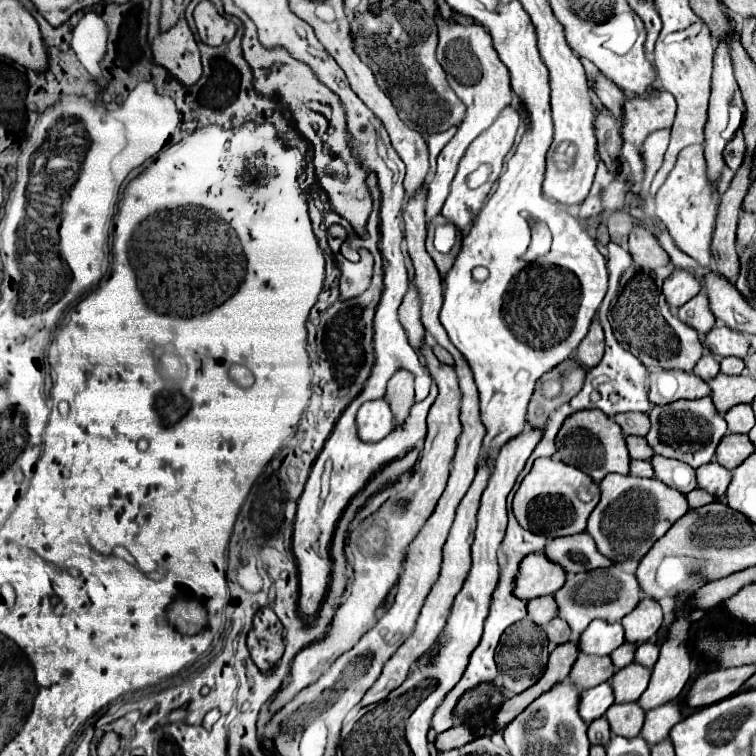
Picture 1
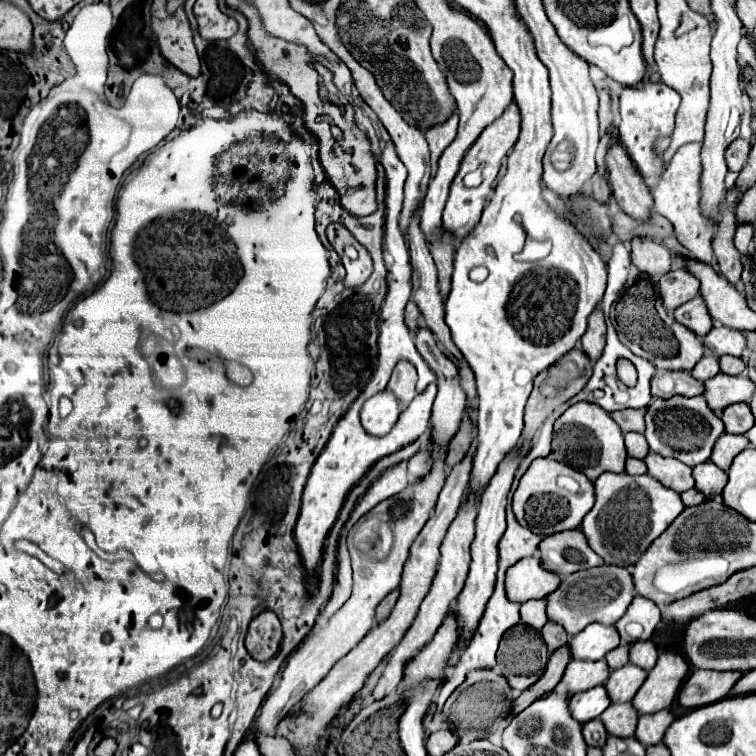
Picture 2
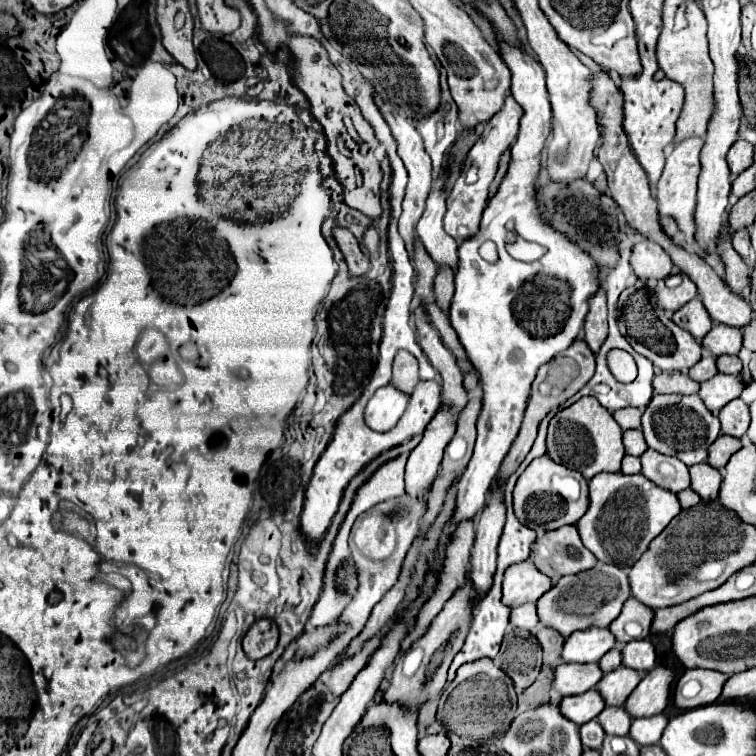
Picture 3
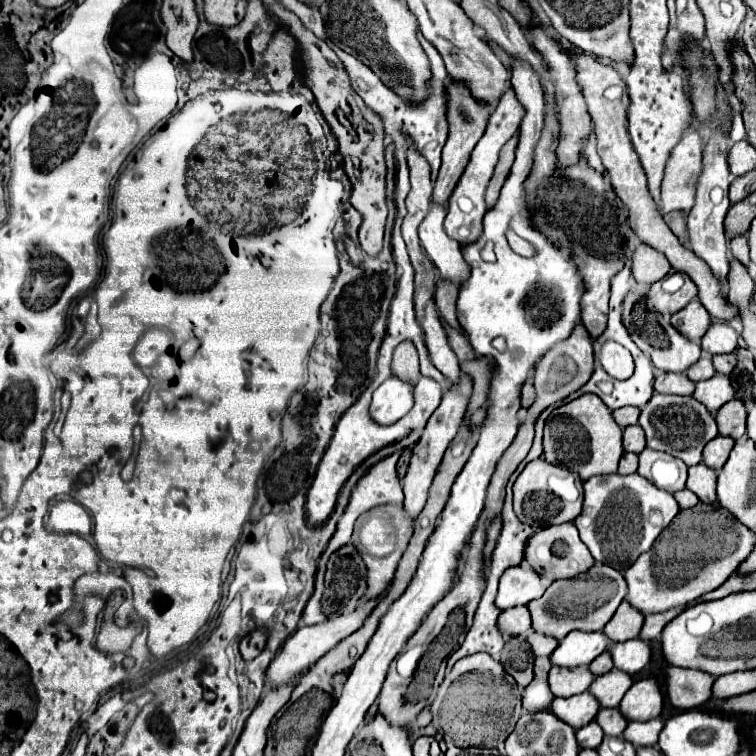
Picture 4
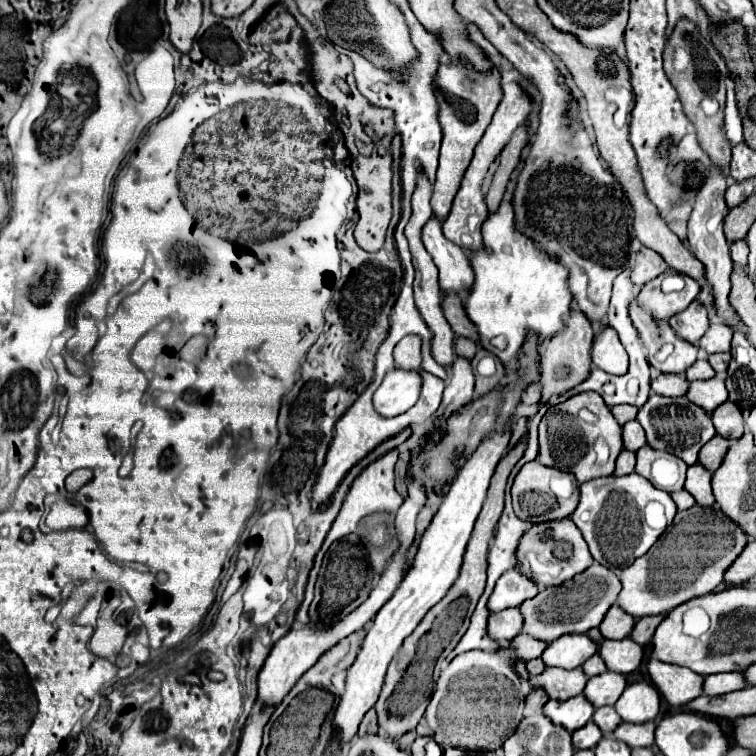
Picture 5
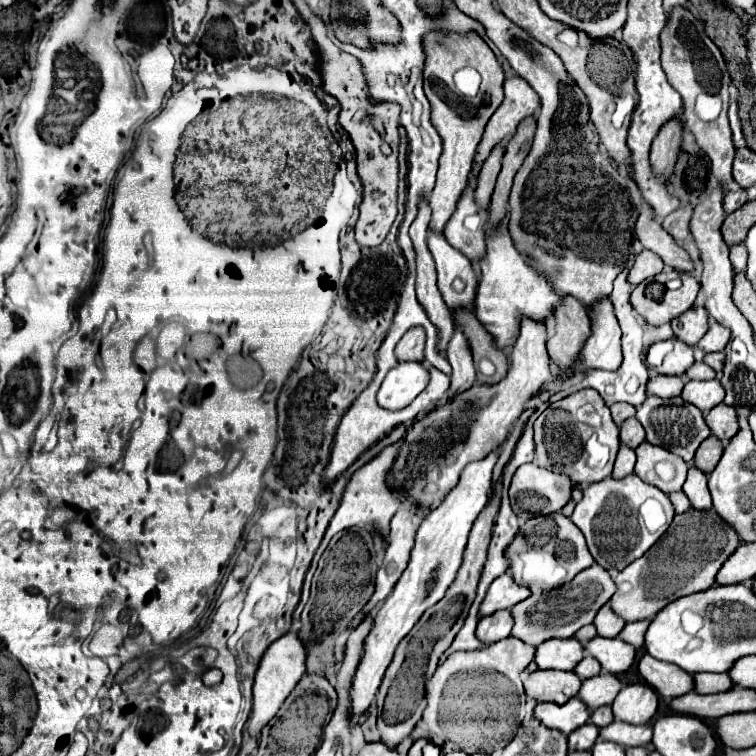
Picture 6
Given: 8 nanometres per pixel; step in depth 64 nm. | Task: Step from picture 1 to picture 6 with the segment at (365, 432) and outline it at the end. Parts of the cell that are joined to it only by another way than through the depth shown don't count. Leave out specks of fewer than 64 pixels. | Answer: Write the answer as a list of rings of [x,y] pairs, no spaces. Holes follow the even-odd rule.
[[[400,362],[386,374],[376,396],[378,404],[386,410],[400,410],[428,386],[428,380],[430,372],[422,362]]]

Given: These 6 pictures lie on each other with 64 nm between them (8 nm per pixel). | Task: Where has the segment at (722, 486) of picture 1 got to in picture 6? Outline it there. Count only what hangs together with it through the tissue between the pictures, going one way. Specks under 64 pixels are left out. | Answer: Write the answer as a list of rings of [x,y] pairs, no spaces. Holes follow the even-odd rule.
[[[690,468],[688,470],[688,478],[684,482],[684,494],[688,496],[690,500],[690,506],[696,508],[696,510],[708,510],[712,506],[710,502],[710,492],[708,492],[708,476],[702,474],[698,468]]]

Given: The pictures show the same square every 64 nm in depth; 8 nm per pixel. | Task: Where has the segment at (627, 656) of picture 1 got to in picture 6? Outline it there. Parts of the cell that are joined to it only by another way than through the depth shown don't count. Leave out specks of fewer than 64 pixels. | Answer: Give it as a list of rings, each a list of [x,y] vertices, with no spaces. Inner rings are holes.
[[[586,656],[584,660],[578,662],[578,666],[574,668],[574,672],[576,672],[578,678],[586,680],[586,678],[592,678],[592,676],[600,674],[600,664],[598,664],[598,660],[592,660],[592,656]]]

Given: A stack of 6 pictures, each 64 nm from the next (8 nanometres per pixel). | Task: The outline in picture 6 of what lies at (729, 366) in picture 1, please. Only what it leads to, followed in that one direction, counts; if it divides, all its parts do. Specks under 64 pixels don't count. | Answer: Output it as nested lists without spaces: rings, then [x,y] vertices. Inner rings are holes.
[[[712,352],[712,354],[706,354],[706,356],[704,356],[704,362],[720,374],[720,372],[722,372],[722,366],[724,366],[724,354],[722,354],[722,352]]]

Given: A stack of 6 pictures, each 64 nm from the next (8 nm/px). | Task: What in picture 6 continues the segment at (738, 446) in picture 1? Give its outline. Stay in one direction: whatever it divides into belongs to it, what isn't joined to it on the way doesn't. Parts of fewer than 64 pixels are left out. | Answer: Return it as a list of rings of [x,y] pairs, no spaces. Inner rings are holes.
[[[710,436],[708,440],[704,440],[704,444],[700,444],[700,448],[696,450],[696,456],[694,456],[694,466],[698,468],[698,470],[702,470],[704,474],[710,474],[714,468],[716,468],[716,464],[718,464],[718,460],[720,460],[720,456],[722,456],[722,442],[716,438],[716,436]]]

